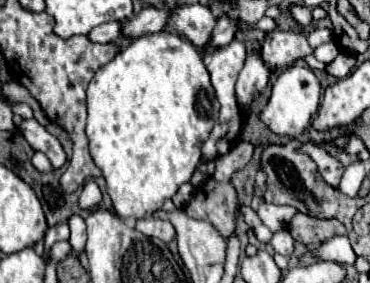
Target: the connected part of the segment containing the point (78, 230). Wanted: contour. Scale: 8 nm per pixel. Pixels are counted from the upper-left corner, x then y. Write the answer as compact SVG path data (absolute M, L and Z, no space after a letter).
M72 215L68 219L68 227L70 227L70 245L72 245L72 255L80 257L80 253L84 253L86 247L86 225L84 219L80 215Z

